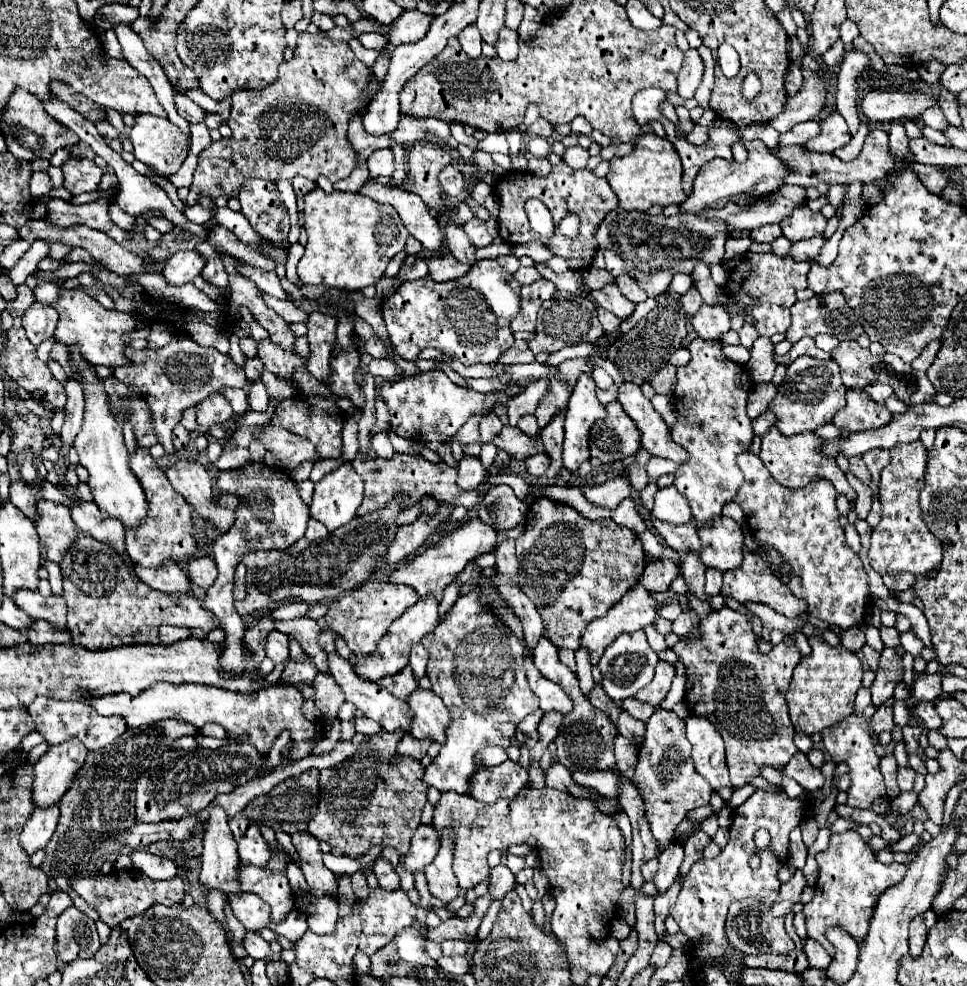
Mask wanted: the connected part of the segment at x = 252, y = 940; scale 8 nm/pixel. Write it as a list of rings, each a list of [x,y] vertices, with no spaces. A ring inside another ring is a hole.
[[[248,931],[248,933],[246,933],[244,949],[246,949],[246,953],[248,953],[250,957],[254,957],[254,959],[262,959],[262,961],[272,959],[272,949],[270,949],[270,945],[268,945],[256,931]]]

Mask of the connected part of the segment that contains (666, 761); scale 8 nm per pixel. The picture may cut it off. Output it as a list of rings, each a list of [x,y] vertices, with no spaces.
[[[656,707],[646,723],[646,737],[638,747],[638,763],[632,783],[644,801],[650,831],[654,839],[662,845],[662,849],[670,845],[672,831],[680,825],[680,821],[684,821],[684,817],[692,809],[708,805],[712,795],[712,787],[708,785],[708,781],[702,779],[702,775],[694,769],[691,749],[684,731],[684,719],[680,719],[674,711],[664,711]]]

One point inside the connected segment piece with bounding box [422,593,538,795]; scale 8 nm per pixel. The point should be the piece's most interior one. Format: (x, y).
(474, 665)

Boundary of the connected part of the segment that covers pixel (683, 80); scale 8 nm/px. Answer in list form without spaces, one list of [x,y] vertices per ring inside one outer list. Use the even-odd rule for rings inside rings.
[[[698,49],[684,51],[684,63],[678,73],[678,93],[690,99],[702,81],[702,73],[704,73],[704,61]]]

